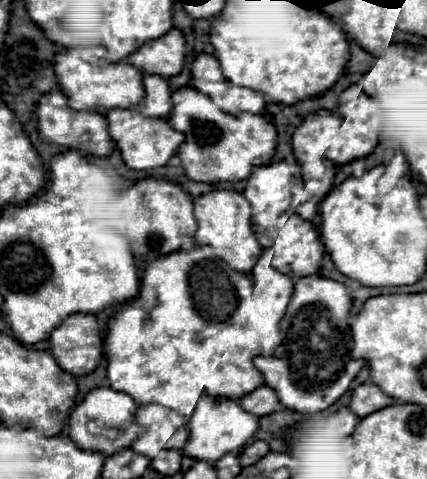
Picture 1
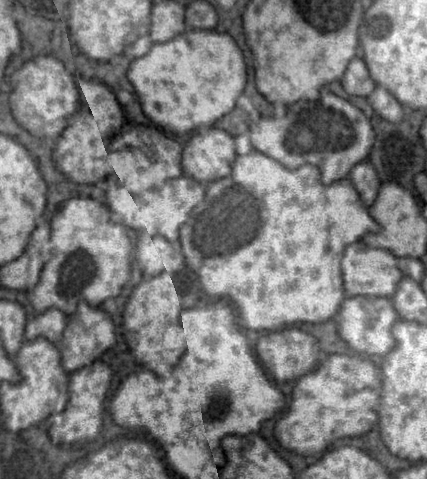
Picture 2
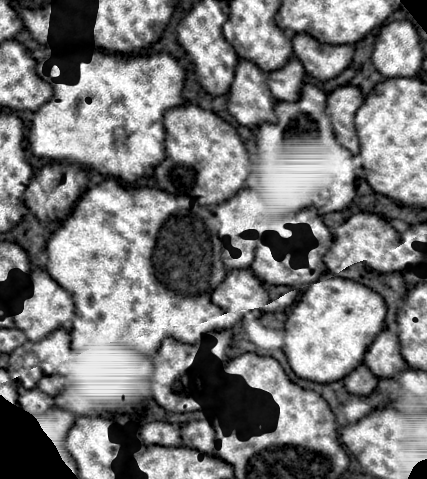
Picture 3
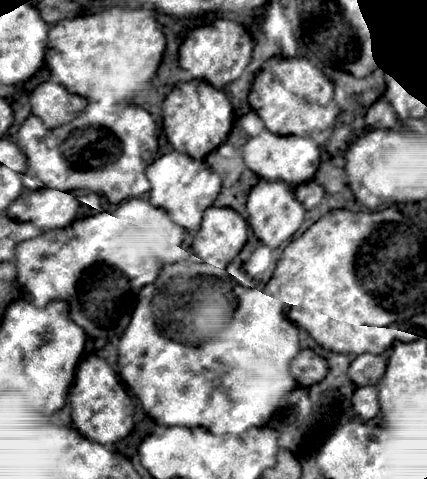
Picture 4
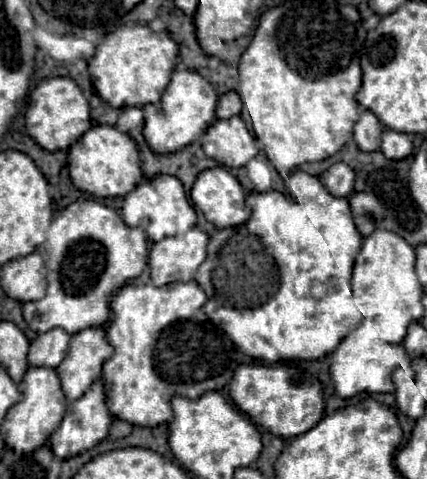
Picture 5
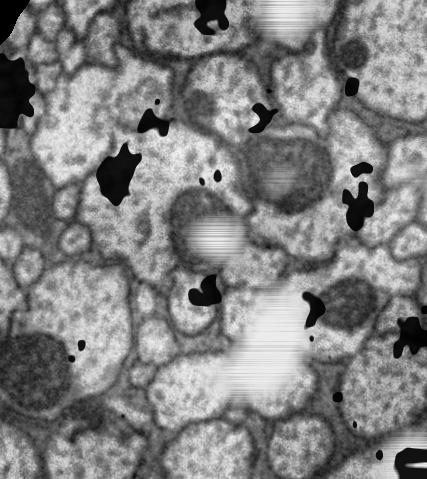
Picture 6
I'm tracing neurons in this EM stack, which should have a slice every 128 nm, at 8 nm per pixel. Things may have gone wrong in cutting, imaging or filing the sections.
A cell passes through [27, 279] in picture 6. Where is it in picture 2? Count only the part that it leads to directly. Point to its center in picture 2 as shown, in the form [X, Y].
[357, 82]

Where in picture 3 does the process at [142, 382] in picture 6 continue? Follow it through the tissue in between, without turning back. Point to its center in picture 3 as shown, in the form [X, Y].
[360, 380]

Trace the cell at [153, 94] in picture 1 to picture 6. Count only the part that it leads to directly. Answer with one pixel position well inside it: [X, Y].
[415, 239]

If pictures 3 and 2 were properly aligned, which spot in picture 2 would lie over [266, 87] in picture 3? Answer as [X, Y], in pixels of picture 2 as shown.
[66, 337]

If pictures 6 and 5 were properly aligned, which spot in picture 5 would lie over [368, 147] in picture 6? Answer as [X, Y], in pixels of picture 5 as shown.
[129, 416]

